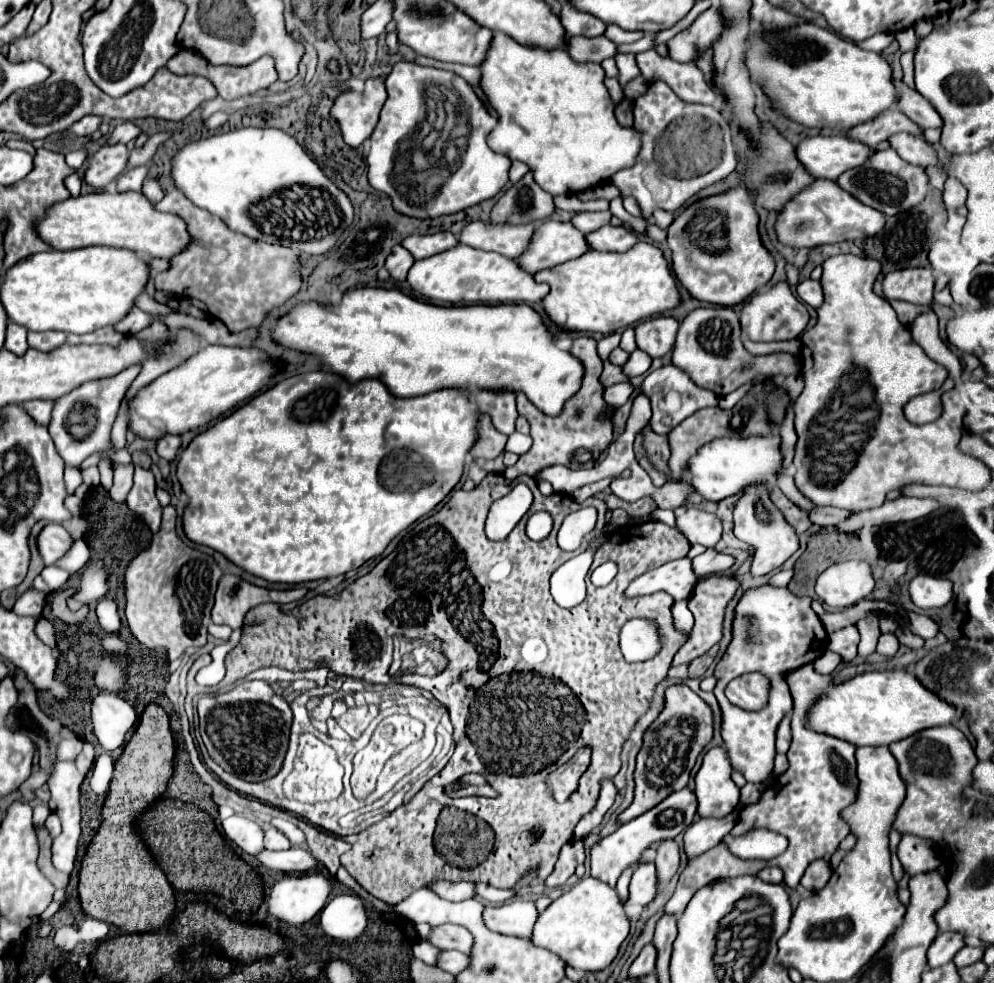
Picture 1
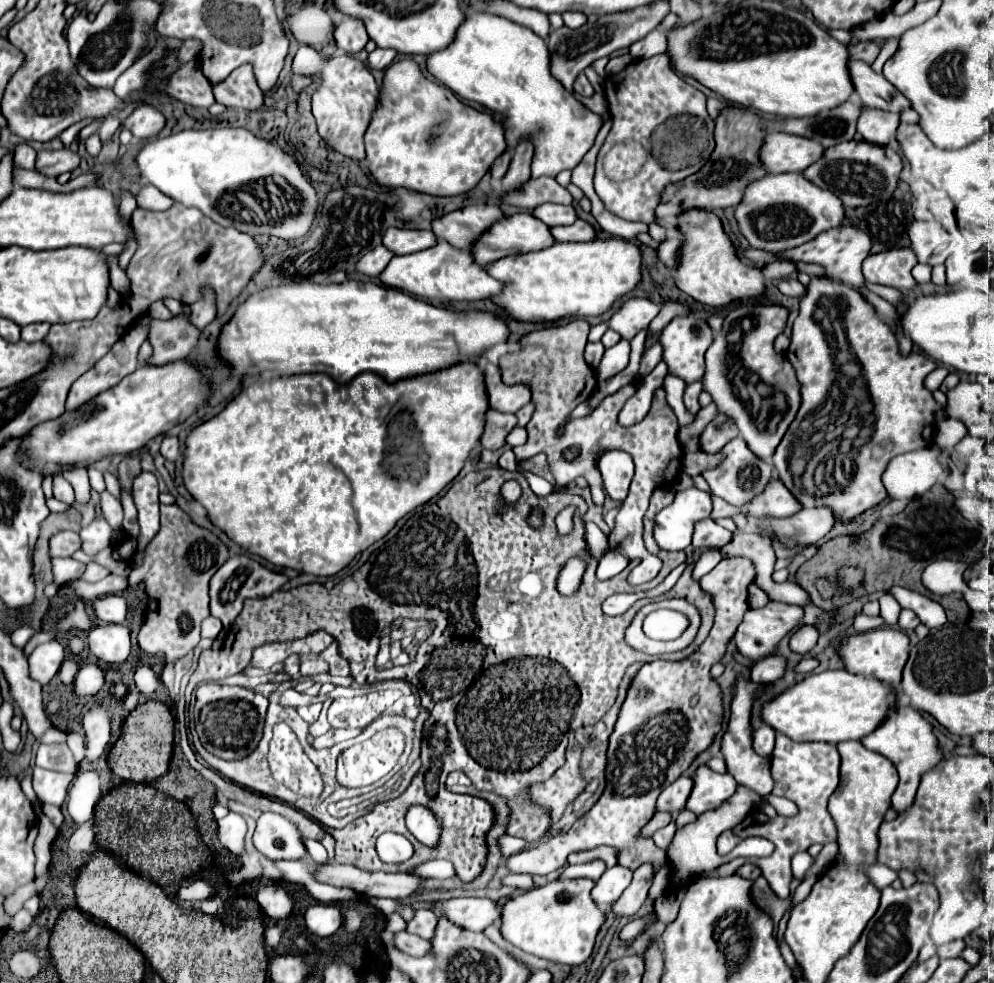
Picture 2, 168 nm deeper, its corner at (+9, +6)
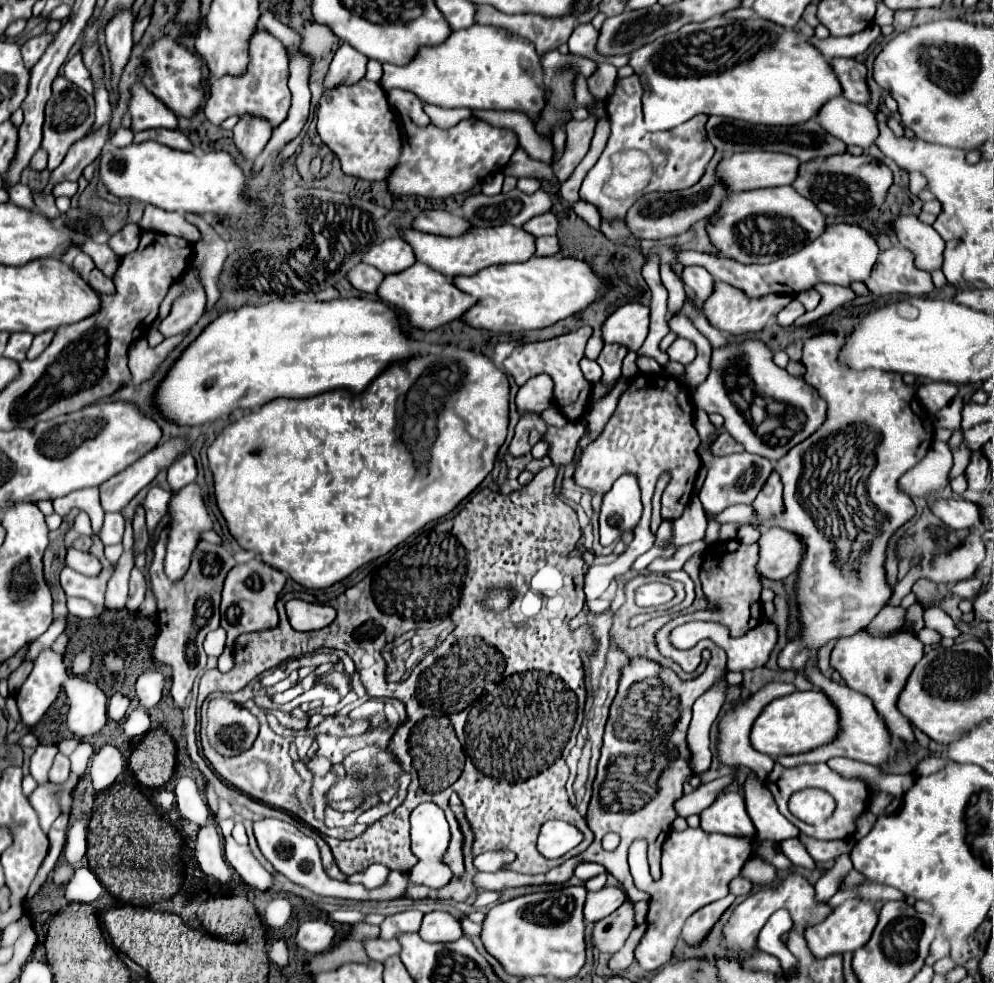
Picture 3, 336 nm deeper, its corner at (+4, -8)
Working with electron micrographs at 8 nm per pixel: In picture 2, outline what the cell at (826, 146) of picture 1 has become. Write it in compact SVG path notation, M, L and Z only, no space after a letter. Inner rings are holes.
M770 132L764 136L760 148L760 164L768 174L780 172L802 172L804 166L810 166L824 152L816 142L808 142L808 138L796 138L794 134Z

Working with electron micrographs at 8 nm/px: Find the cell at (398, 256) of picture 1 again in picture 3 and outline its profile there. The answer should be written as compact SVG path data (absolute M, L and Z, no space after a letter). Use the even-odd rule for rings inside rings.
M357 264L351 272L349 272L349 282L353 284L353 288L357 288L359 292L367 292L373 294L377 290L377 286L381 284L383 274L377 272L377 268L373 268L371 264Z

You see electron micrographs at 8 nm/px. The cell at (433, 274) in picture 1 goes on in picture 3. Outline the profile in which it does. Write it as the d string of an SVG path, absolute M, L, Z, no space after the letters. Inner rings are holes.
M421 262L413 264L413 268L407 268L405 272L385 276L381 286L377 288L377 294L379 294L381 302L397 308L399 312L403 312L409 318L409 322L413 326L423 328L423 330L433 330L447 322L453 322L453 320L461 318L475 304L473 296L461 292L447 276L439 274L437 270L433 270Z

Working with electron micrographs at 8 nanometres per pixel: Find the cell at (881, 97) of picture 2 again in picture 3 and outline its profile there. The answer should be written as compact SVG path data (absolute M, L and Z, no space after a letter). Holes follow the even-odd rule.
M835 58L835 60L831 60L831 64L841 82L843 96L855 104L867 106L871 100L871 90L867 86L865 64L857 62L857 60L845 60L845 58Z

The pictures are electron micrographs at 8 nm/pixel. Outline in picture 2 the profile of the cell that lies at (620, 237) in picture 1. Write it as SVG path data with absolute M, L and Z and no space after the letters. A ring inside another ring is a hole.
M576 220L570 226L552 226L550 234L556 242L588 242L596 236L594 228L584 220Z

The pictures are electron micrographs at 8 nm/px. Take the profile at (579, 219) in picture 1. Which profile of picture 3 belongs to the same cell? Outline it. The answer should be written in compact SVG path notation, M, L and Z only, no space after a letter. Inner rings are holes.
M547 212L543 216L535 216L529 220L523 230L527 230L533 236L555 236L557 234L557 216L553 212Z

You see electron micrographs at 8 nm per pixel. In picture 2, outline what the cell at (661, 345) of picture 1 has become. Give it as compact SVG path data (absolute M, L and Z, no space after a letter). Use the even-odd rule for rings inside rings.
M628 298L608 320L608 326L616 330L622 338L630 340L640 330L646 330L654 316L660 312L660 306L648 298Z

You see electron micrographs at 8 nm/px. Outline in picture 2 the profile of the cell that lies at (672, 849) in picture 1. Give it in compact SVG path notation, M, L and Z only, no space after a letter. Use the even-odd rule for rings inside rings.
M642 866L634 872L630 886L622 892L622 896L612 904L612 912L616 918L632 918L648 896L648 888L652 886L652 866Z

